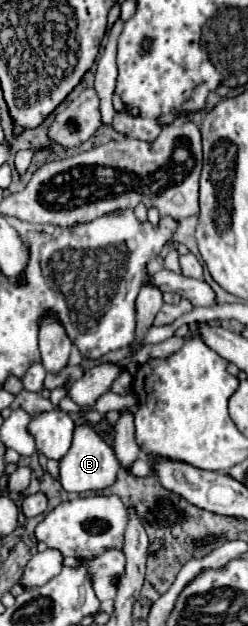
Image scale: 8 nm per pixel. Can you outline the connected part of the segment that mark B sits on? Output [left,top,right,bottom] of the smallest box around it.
[60,424,120,492]

